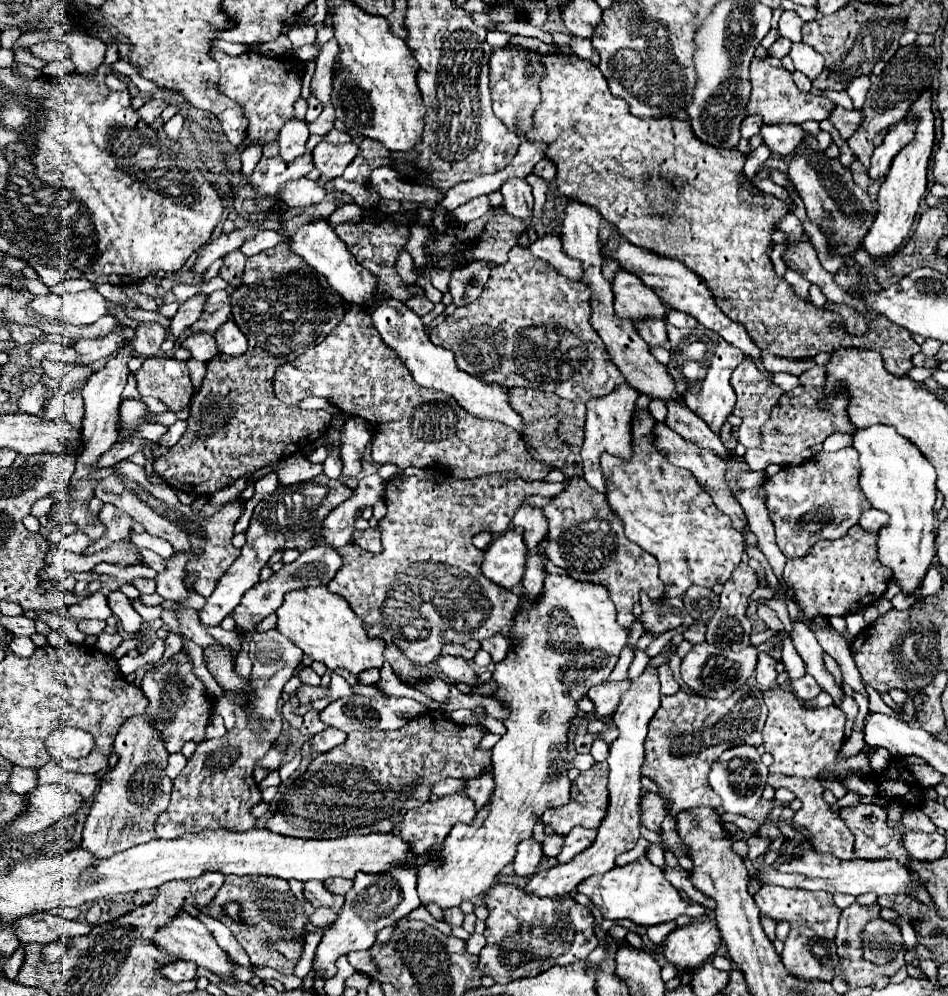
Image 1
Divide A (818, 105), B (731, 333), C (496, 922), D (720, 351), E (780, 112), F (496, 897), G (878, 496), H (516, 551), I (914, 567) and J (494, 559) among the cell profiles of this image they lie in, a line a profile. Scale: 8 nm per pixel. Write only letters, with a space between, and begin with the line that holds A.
A E
B
C F
D
G I
H J

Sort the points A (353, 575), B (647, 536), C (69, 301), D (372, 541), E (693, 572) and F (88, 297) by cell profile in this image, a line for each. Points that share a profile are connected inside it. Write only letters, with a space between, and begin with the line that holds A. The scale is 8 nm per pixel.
A
B E
C F
D

